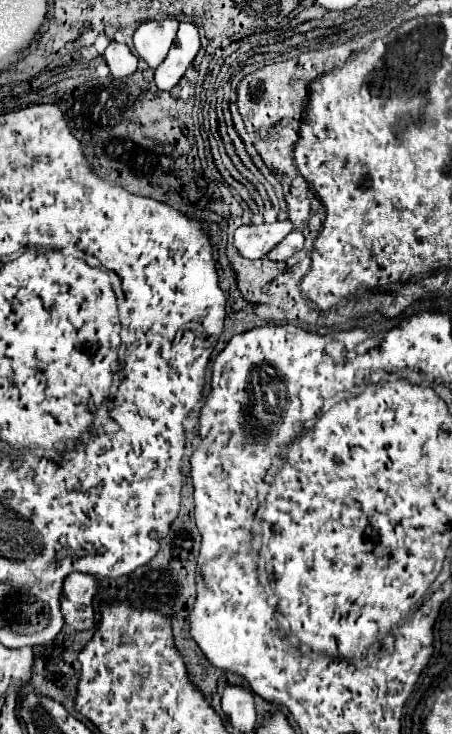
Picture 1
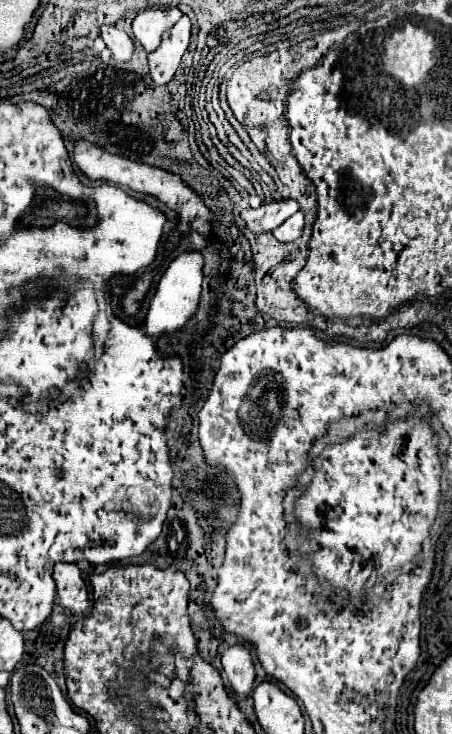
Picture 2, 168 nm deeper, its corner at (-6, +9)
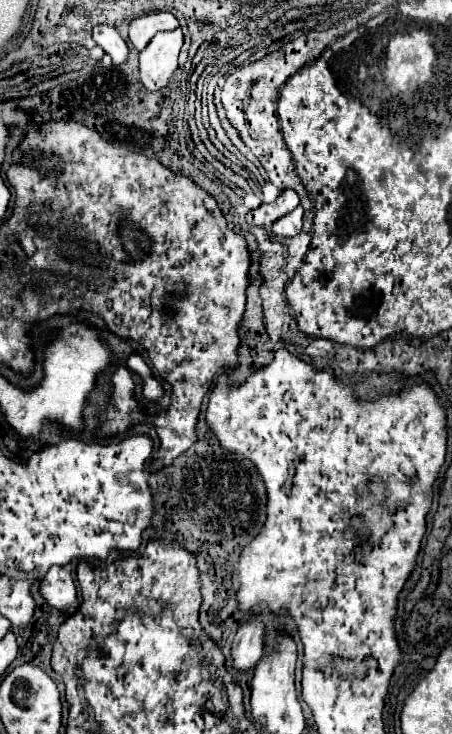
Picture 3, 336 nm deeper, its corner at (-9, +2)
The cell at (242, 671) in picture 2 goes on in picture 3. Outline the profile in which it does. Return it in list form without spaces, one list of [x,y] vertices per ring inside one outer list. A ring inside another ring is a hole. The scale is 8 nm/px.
[[[249,618],[239,626],[231,646],[233,668],[239,672],[247,672],[255,668],[261,656],[263,656],[263,622],[261,618]]]

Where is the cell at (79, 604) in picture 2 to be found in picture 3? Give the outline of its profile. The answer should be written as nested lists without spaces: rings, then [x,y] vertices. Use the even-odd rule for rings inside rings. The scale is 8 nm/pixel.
[[[53,566],[47,576],[41,580],[41,594],[53,608],[77,608],[77,588],[73,576],[63,566]]]

